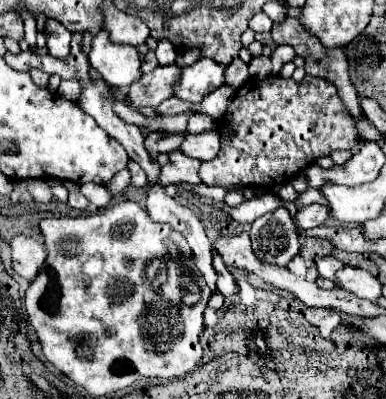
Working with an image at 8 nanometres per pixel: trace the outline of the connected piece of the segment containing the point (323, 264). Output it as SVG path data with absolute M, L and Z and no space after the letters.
M328 256L320 258L320 260L316 262L316 266L318 266L320 276L324 276L324 278L328 278L328 280L332 280L332 282L336 282L336 272L344 268L344 264L342 264L340 260L336 260L336 258L328 258Z

